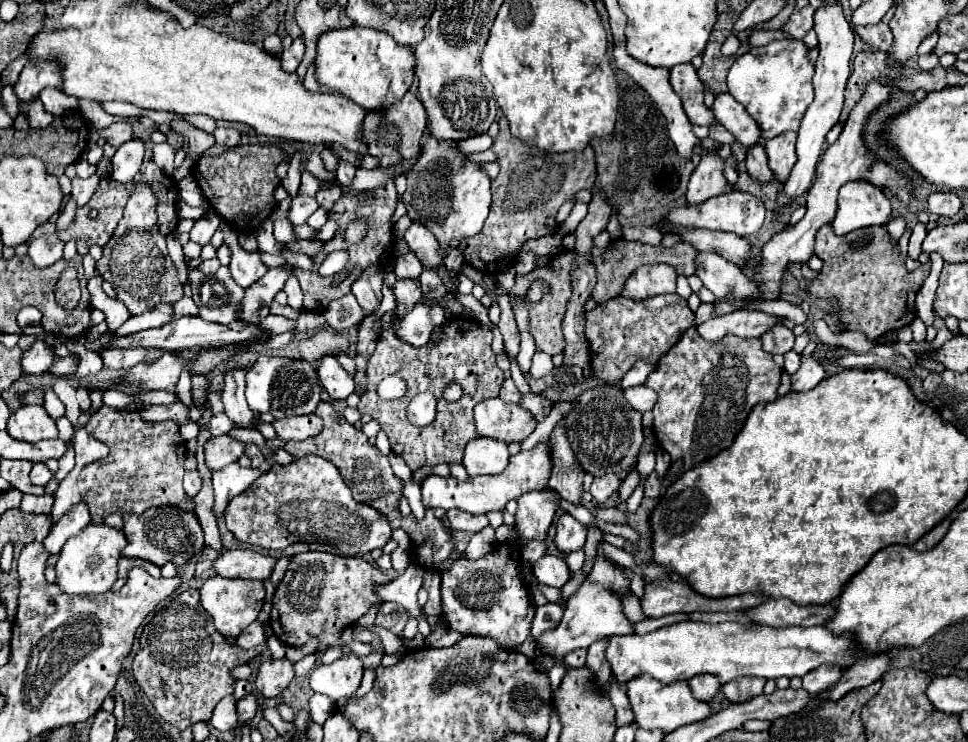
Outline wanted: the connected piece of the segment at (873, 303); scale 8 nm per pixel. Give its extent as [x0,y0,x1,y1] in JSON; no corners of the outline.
[807,225,931,339]

